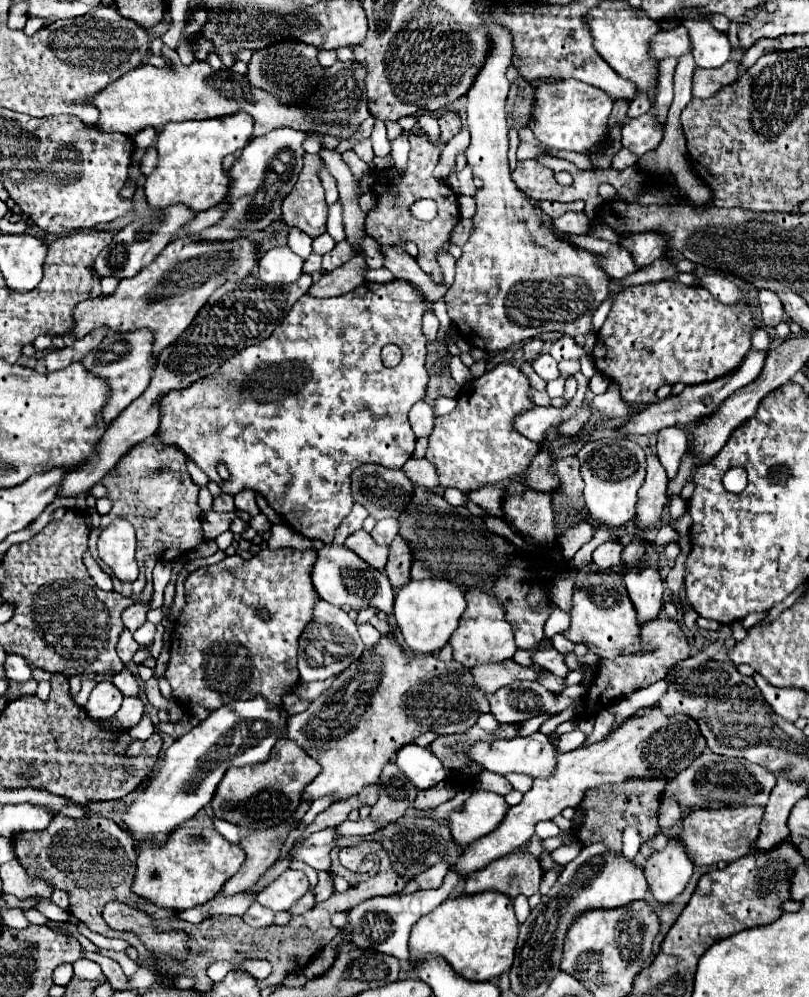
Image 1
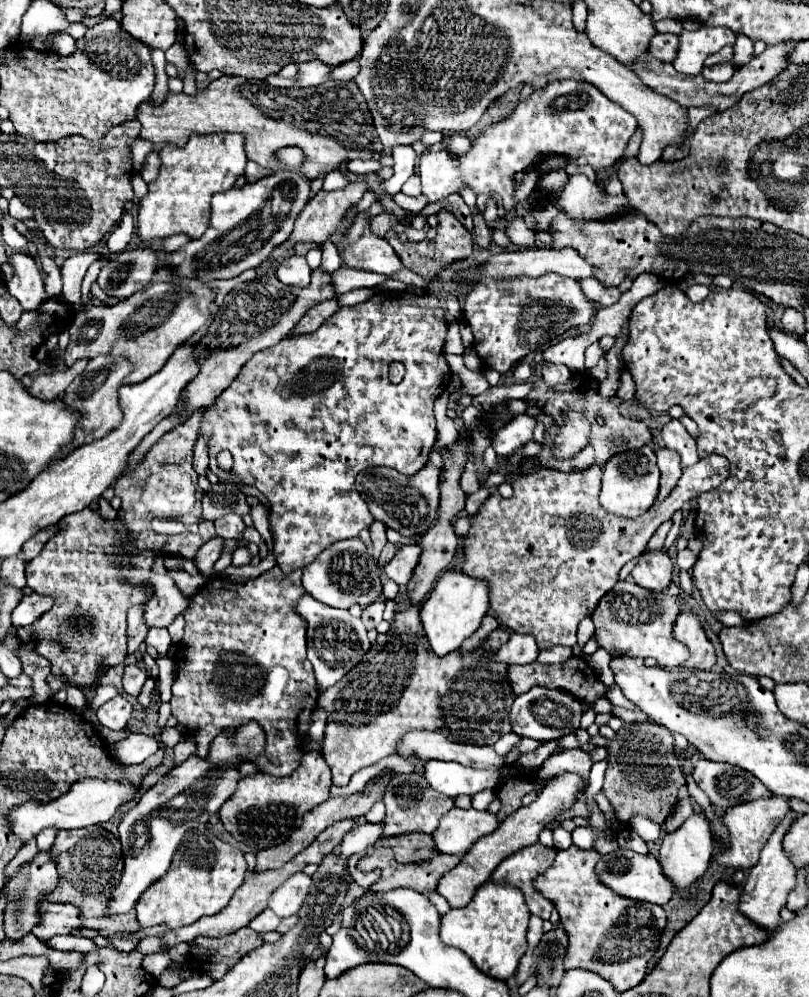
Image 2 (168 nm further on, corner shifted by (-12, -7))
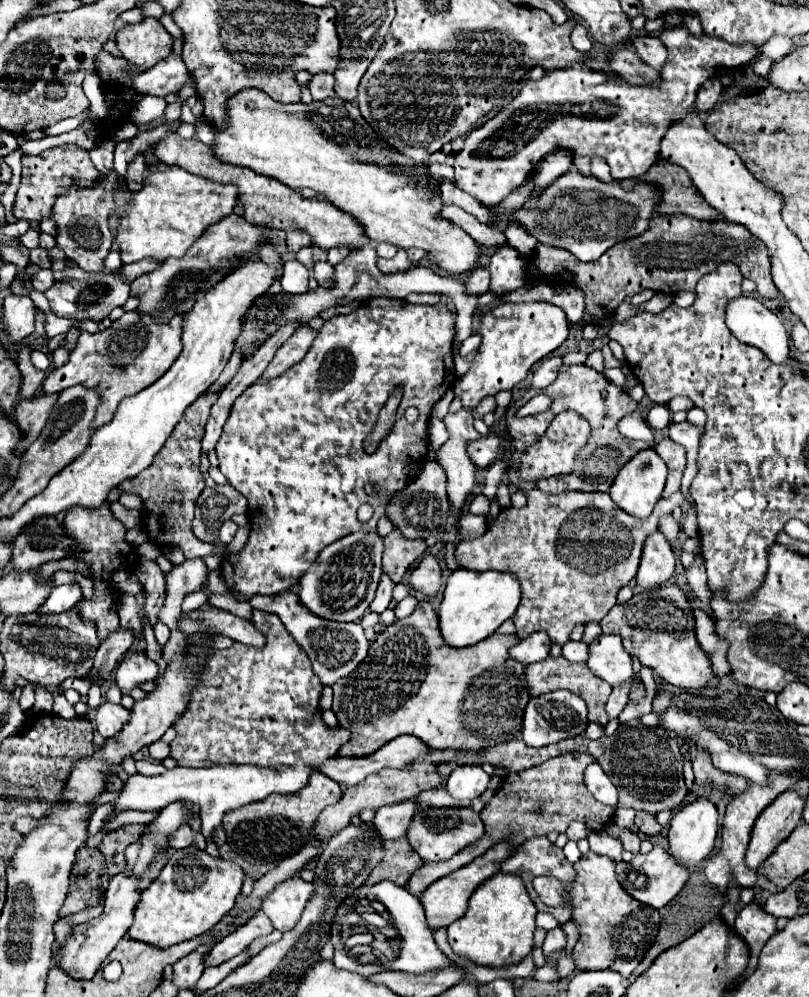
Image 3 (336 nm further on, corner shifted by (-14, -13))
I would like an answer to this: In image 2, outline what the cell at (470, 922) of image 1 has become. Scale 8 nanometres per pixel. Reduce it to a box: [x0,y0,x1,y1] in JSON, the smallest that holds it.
[440,880,530,980]

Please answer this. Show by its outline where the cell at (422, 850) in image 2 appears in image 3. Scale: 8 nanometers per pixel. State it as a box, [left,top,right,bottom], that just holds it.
[366,838,424,886]

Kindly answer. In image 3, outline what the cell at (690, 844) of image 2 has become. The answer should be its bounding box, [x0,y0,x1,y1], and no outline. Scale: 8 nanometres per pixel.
[668,798,718,868]

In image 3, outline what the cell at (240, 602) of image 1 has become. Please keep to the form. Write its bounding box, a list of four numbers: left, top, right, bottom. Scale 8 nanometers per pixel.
[170,610,350,768]

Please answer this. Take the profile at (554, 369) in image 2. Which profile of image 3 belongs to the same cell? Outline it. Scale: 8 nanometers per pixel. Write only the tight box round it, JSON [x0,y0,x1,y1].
[532,356,562,390]

